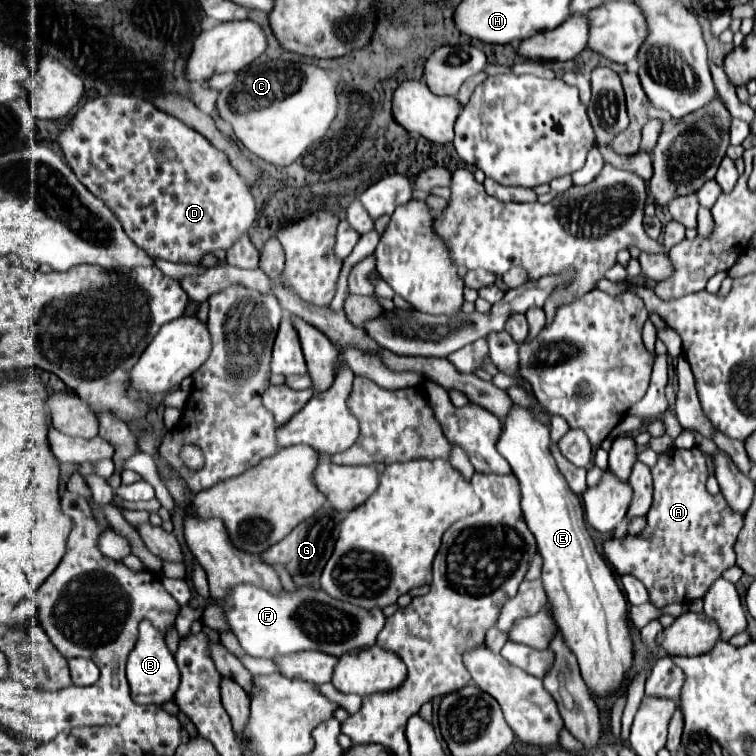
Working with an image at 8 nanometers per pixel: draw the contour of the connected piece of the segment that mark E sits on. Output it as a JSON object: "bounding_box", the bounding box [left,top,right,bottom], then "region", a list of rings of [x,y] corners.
{"bounding_box":[497,406,633,698],"region":[[[513,406],[509,416],[503,418],[503,424],[497,450],[511,464],[521,484],[521,508],[543,556],[543,588],[551,602],[555,622],[565,646],[579,662],[587,688],[599,698],[615,696],[633,666],[627,600],[615,582],[613,570],[601,558],[585,528],[585,514],[577,494],[569,490],[551,456],[549,428],[521,406]]]}

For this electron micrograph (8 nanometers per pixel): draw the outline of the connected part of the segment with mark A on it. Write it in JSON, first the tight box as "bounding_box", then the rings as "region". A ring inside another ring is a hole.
{"bounding_box":[603,446,745,608],"region":[[[697,446],[691,450],[671,448],[659,454],[659,462],[651,468],[651,474],[655,492],[645,530],[637,536],[613,536],[605,540],[603,552],[619,574],[633,574],[645,584],[649,602],[657,608],[673,602],[689,604],[703,598],[709,584],[735,564],[733,544],[745,516],[729,512],[729,504],[725,504],[721,494],[711,496],[705,490],[709,476],[707,458]]]}

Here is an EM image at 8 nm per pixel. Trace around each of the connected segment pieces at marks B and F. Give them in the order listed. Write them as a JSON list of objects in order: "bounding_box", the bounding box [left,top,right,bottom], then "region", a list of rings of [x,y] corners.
[{"bounding_box":[127,620,179,704],"region":[[[147,620],[139,624],[139,640],[127,660],[127,680],[131,686],[131,698],[137,704],[165,704],[173,700],[179,688],[179,670],[177,670],[175,658],[167,650],[167,644],[161,632],[157,632],[157,628],[153,628],[151,622]]]},{"bounding_box":[223,584,383,658],"region":[[[239,584],[225,598],[223,610],[231,630],[247,654],[259,658],[273,658],[277,654],[319,650],[331,656],[373,646],[383,628],[383,612],[379,608],[365,610],[341,600],[333,600],[323,590],[309,590],[307,586],[297,592],[273,596],[263,588]]]}]

